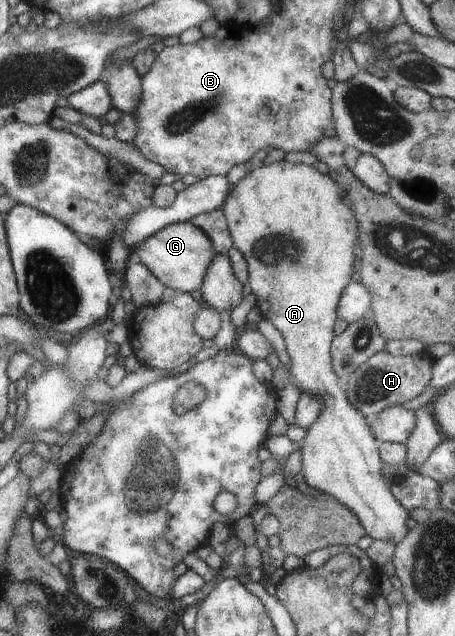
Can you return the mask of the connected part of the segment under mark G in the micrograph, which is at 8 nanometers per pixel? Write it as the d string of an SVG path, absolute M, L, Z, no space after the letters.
M189 221L169 223L131 247L129 263L141 261L164 286L179 293L200 290L207 269L217 256L211 241Z

